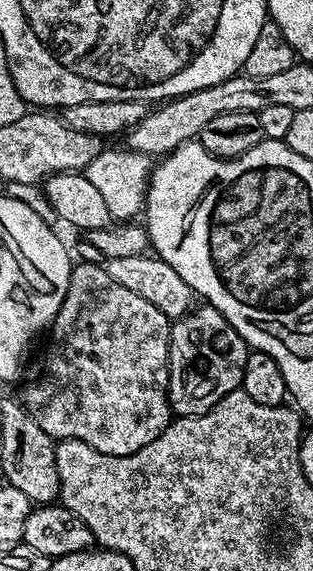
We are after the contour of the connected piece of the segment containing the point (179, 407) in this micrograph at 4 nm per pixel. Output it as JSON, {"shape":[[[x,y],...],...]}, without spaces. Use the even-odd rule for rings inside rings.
{"shape":[[[202,303],[177,318],[170,326],[168,351],[168,395],[171,414],[179,417],[204,415],[224,395],[241,386],[248,346],[242,336],[216,311],[216,307]]]}

